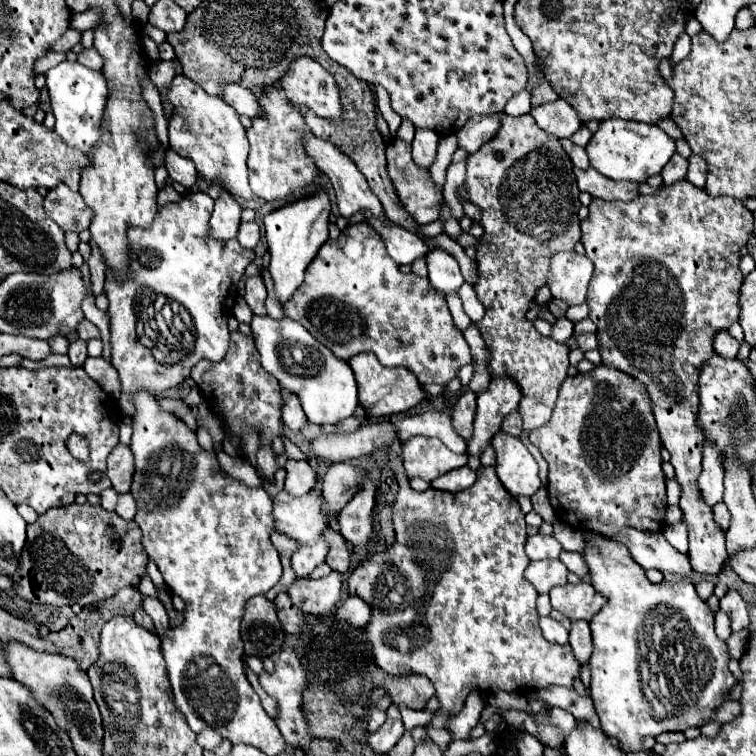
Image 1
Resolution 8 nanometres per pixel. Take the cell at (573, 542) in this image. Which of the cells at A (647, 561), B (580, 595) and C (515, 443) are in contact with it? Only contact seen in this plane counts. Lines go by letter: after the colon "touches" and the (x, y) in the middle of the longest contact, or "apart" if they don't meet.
A: apart
B: apart
C: apart

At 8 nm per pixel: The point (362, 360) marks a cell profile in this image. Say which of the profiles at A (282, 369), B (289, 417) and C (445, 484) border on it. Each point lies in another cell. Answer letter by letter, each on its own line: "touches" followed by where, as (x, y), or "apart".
A: touches (356, 381)
B: apart
C: apart

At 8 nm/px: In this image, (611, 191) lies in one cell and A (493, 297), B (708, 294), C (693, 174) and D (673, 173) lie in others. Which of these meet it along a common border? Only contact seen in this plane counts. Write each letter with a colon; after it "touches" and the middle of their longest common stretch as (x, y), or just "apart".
A: touches (576, 180)
B: touches (616, 200)
C: apart
D: apart

